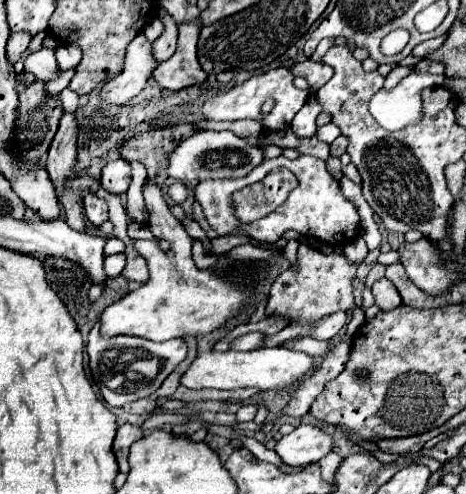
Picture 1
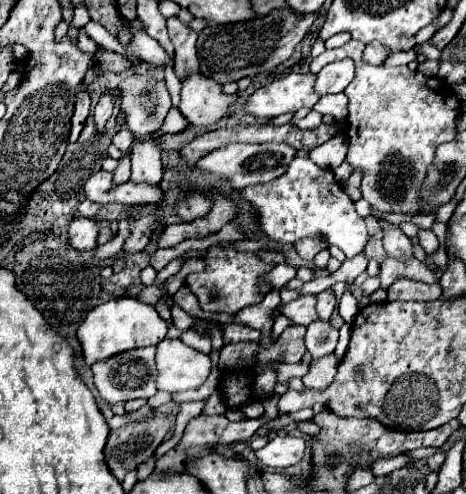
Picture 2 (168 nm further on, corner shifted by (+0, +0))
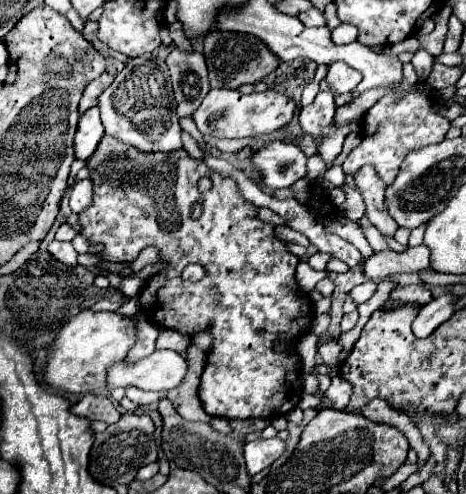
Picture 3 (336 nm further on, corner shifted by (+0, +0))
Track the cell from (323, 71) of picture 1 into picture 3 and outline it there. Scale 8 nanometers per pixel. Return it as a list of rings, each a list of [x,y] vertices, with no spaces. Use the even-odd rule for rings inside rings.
[[[332,63],[332,65],[328,65],[326,83],[328,83],[328,89],[334,95],[342,95],[342,93],[352,91],[360,83],[360,79],[362,79],[362,75],[356,69],[348,67],[346,63]]]

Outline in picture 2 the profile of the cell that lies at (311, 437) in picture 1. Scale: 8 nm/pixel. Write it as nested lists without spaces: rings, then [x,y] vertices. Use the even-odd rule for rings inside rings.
[[[274,437],[262,449],[254,451],[258,461],[272,469],[284,469],[304,457],[304,439],[300,437]]]

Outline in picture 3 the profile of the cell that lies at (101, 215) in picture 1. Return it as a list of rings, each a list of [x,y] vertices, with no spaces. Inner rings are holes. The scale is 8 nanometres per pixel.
[[[52,241],[48,245],[48,251],[62,263],[66,265],[76,265],[76,259],[78,259],[78,251],[74,249],[74,245],[70,241]]]

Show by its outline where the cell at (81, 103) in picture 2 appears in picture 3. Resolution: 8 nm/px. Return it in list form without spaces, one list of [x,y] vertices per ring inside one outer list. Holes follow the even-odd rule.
[[[102,73],[98,79],[94,79],[86,89],[84,89],[84,95],[82,95],[82,99],[80,99],[80,113],[84,113],[84,111],[88,111],[90,107],[94,107],[96,103],[98,103],[98,97],[102,95],[102,91],[112,83],[112,75],[108,75],[108,73]]]

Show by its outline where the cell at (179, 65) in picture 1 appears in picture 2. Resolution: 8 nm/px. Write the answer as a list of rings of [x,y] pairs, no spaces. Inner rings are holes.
[[[190,75],[182,83],[182,101],[180,101],[178,109],[192,125],[206,129],[206,127],[212,127],[214,123],[218,123],[220,119],[228,117],[232,103],[236,103],[236,95],[226,95],[222,91],[222,85],[218,85],[216,81],[204,77],[204,75]]]

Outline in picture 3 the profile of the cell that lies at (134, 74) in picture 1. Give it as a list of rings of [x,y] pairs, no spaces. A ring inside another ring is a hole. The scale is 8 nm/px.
[[[92,107],[78,121],[78,131],[74,139],[74,155],[78,159],[88,159],[104,137],[104,127],[100,121],[100,109]]]

